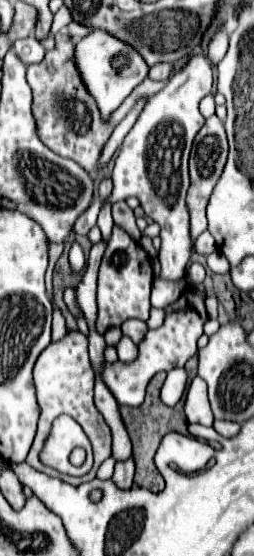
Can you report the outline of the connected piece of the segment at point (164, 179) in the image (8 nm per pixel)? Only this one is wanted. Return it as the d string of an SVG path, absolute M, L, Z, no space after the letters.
M222 29L220 35L214 35L214 39L210 41L206 55L192 55L188 65L182 71L174 73L160 93L146 101L138 121L120 145L116 167L112 173L114 191L110 195L110 203L138 197L146 215L150 215L162 227L162 247L158 251L158 259L162 263L162 271L158 275L160 279L180 281L190 261L192 241L186 211L186 191L190 185L188 155L196 133L204 125L198 103L210 93L214 83L214 69L218 61L226 55L226 47L228 33Z

